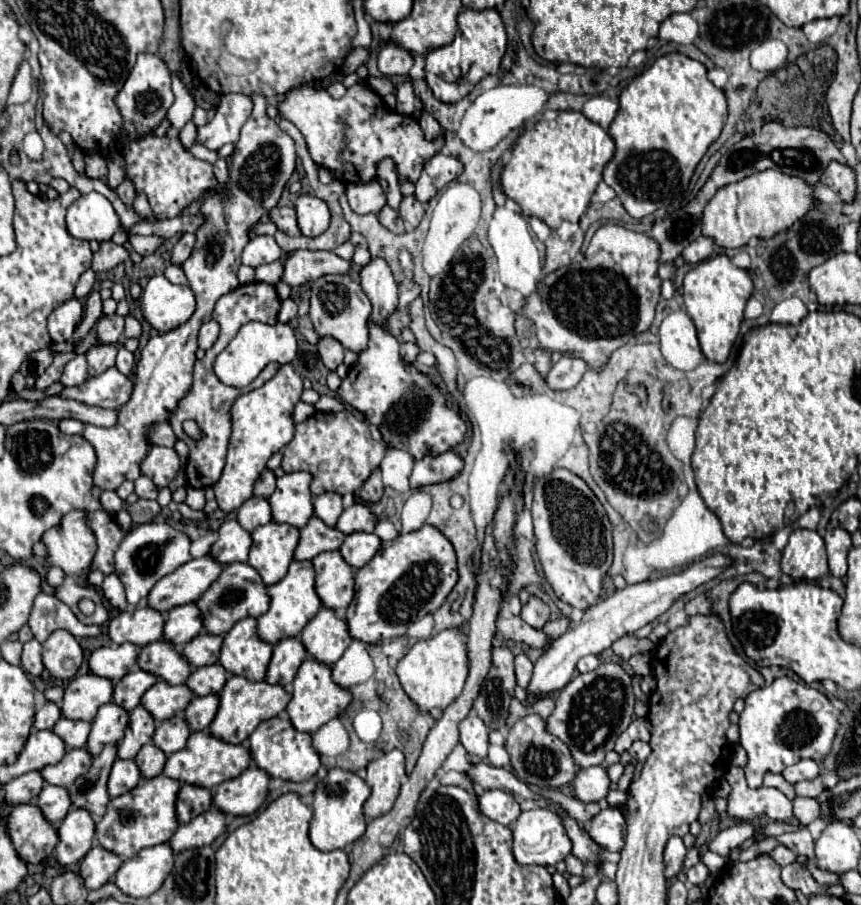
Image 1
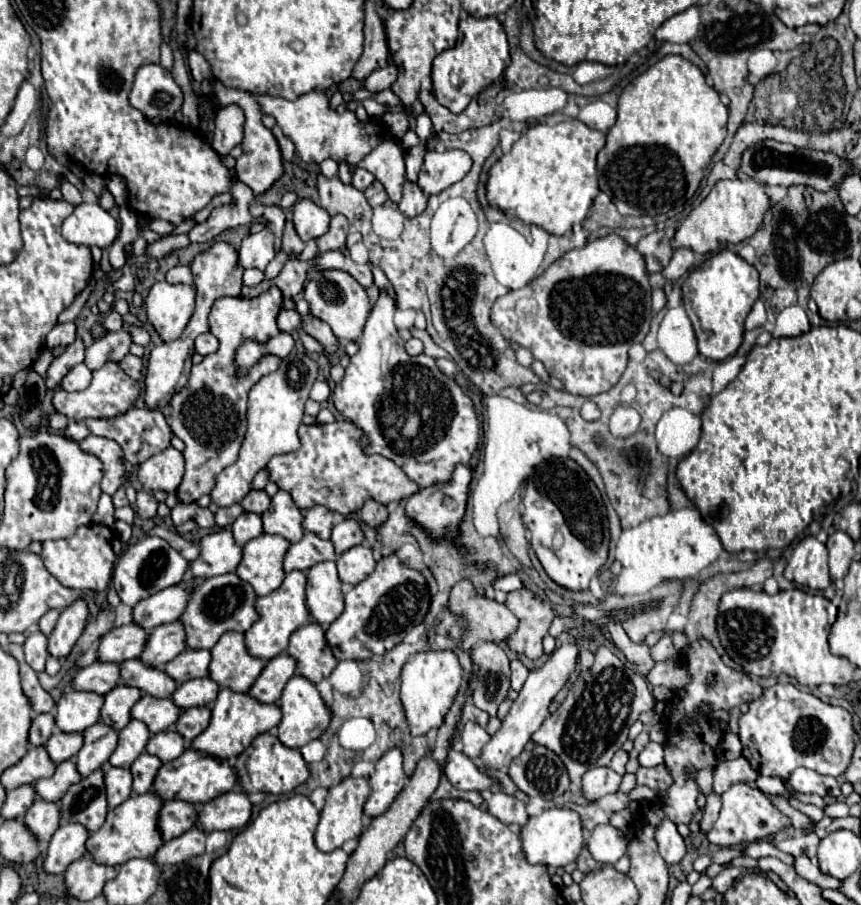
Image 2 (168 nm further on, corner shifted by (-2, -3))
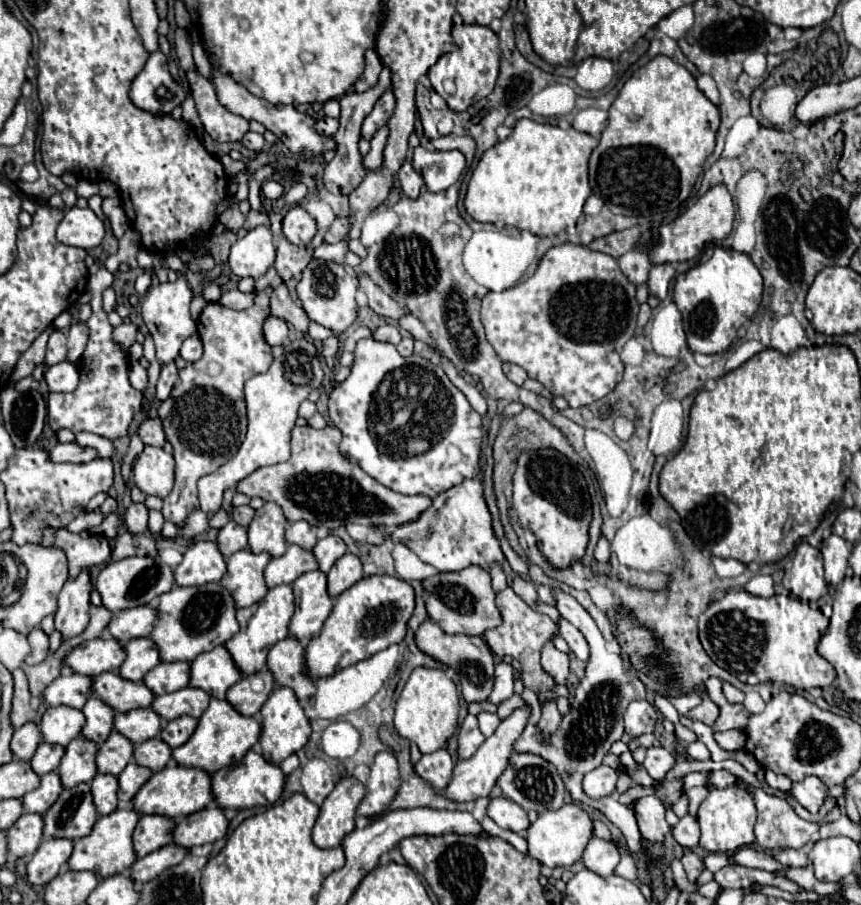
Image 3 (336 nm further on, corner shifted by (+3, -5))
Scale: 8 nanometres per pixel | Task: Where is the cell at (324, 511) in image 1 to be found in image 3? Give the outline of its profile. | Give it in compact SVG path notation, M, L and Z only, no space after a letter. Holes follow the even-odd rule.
M303 521L289 523L285 539L287 543L295 543L303 549L313 549L317 543L317 527L311 527L311 523L303 523Z

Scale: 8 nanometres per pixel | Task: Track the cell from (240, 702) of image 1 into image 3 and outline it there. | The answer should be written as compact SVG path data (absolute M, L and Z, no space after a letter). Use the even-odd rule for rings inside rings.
M213 697L207 711L201 715L199 725L197 725L195 733L191 735L191 739L185 745L173 749L173 759L179 765L199 767L199 769L205 769L207 773L215 773L221 767L239 763L243 759L243 755L257 741L259 741L259 723L255 721L255 717L245 717L239 711L235 711L235 707L231 703Z

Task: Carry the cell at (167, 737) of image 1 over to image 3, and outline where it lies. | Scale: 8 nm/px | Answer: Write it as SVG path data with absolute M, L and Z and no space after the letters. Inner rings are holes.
M147 739L135 745L133 757L139 765L149 767L151 771L161 771L171 761L171 747L163 743L163 739Z

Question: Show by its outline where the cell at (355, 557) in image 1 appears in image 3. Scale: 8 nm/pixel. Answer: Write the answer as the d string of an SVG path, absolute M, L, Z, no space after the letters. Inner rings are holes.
M345 553L329 571L327 579L327 591L331 597L341 595L345 589L349 589L351 585L355 585L359 579L363 577L363 565L359 561L357 555L353 553Z

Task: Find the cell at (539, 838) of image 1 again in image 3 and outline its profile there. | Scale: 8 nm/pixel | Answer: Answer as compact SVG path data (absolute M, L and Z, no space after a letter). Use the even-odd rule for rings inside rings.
M575 803L563 805L557 811L545 811L537 817L535 823L527 829L527 843L529 855L539 863L555 869L555 867L571 867L575 861L581 859L587 841L593 837L593 823L591 817Z

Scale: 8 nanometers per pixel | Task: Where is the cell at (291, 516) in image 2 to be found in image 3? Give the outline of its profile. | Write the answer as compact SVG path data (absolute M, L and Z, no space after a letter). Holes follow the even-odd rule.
M265 503L255 511L253 521L249 523L249 549L253 553L267 551L271 557L283 555L287 551L285 541L287 519L283 519L283 511L277 503Z

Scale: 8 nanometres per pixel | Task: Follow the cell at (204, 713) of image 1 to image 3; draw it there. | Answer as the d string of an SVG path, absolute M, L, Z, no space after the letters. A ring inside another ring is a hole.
M183 715L179 719L173 719L169 723L165 723L163 731L161 731L161 739L169 745L169 747L179 747L183 745L195 731L197 727L197 719L195 717L189 717L189 715Z

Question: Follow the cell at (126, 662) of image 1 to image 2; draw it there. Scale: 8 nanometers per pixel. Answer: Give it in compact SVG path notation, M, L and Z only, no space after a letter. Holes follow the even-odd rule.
M94 661L92 665L78 669L74 673L70 687L74 691L90 691L90 693L106 695L110 689L114 689L120 683L116 681L116 669L120 669L120 665Z

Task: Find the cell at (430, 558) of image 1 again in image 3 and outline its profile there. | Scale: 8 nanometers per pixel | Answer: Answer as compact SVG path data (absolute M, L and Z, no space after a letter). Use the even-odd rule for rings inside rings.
M369 575L343 591L335 605L331 617L325 621L321 633L309 641L305 649L307 673L313 679L333 675L335 669L343 669L363 661L395 643L401 643L407 633L407 621L415 611L415 589L401 581L399 577Z

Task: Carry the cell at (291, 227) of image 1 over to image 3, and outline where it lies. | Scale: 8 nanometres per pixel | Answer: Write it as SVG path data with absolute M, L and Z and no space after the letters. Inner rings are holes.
M281 237L279 243L277 243L277 257L275 257L277 275L281 279L285 279L285 281L299 279L301 273L303 273L303 269L311 261L309 255L312 255L313 251L314 249L310 245L299 247L299 245L289 243L285 237Z

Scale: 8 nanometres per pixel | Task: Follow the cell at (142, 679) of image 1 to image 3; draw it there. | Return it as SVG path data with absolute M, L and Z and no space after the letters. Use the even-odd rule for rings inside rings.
M91 697L85 707L85 727L81 731L81 735L85 739L91 739L95 743L105 743L109 733L113 731L113 721L115 721L115 711L111 711L111 707L107 707L107 703L103 703L103 699L95 699Z

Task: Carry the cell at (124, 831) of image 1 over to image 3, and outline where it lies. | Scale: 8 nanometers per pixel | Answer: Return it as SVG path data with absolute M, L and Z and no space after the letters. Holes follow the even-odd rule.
M115 809L111 815L101 815L91 831L91 835L83 839L75 839L73 855L69 857L67 865L73 871L95 871L101 879L115 875L115 873L127 873L131 865L137 861L135 849L133 849L133 831L139 823L141 815L135 815L131 809Z

